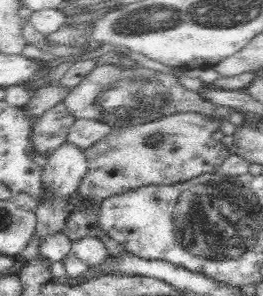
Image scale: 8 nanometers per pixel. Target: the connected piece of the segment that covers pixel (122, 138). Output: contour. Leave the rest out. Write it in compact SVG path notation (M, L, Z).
M179 112L141 125L114 127L107 136L103 136L102 139L98 140L98 143L94 143L93 146L84 151L88 160L88 169L76 191L78 209L73 214L68 215L62 231L63 234L67 235L70 241L76 241L86 236L97 237L107 249L108 256L116 257L128 254L124 247L110 239L108 234L100 229L97 212L99 209L97 207L101 205L101 201L112 196L136 191L144 186L182 183L205 173L220 172L222 163L230 154L229 148L222 145L220 140L212 139L212 133L220 128L220 119L206 117L200 112Z

